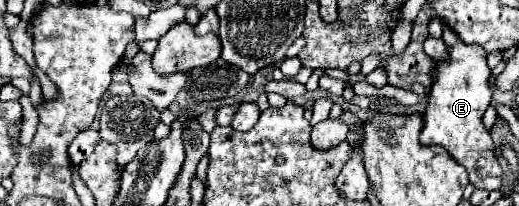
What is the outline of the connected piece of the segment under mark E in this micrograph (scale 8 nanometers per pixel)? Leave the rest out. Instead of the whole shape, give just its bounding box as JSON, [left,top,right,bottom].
[420,24,502,190]

